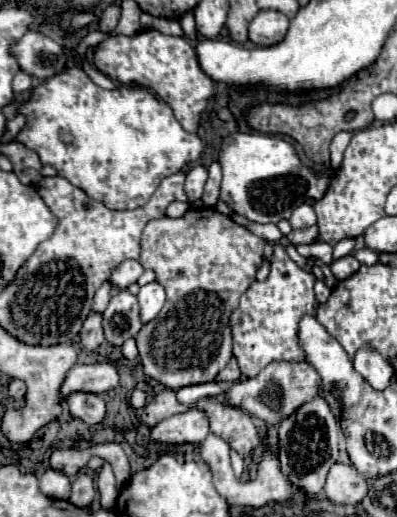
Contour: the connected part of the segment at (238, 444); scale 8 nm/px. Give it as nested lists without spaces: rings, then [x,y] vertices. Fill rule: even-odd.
[[[205,397],[197,401],[193,407],[199,407],[207,413],[211,433],[223,437],[239,455],[249,455],[257,445],[261,445],[257,427],[251,415],[243,409],[227,407],[213,397]]]

